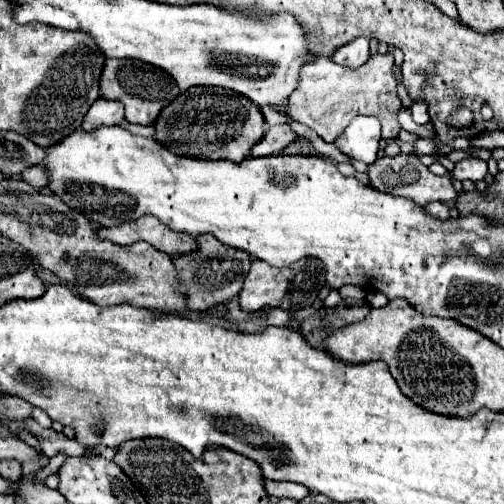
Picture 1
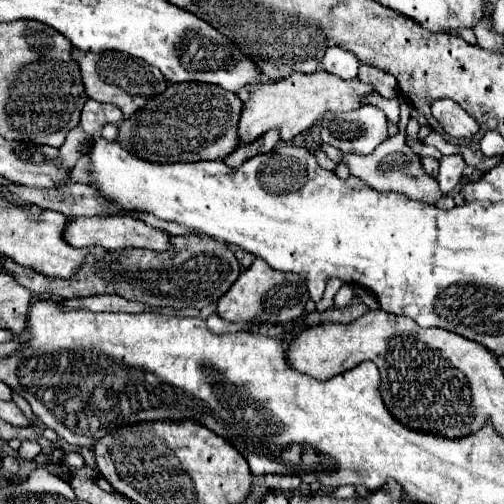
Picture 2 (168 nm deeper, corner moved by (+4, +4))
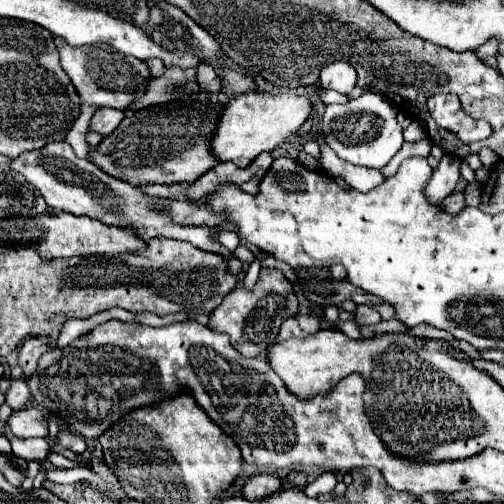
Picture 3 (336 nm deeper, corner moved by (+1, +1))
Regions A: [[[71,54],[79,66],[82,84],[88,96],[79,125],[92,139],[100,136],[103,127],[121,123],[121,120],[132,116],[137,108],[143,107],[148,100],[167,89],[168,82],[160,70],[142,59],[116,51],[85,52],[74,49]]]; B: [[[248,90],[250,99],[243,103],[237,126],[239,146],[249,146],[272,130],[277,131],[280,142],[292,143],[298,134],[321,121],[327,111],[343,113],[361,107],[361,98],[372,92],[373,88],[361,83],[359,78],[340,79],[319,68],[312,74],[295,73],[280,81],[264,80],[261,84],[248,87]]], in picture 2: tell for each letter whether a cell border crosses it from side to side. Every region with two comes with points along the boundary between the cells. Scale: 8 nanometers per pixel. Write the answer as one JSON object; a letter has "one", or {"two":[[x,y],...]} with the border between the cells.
{"A":{"two":[[88,100],[92,99],[98,102],[114,104],[121,111],[124,118]]},"B":"one"}

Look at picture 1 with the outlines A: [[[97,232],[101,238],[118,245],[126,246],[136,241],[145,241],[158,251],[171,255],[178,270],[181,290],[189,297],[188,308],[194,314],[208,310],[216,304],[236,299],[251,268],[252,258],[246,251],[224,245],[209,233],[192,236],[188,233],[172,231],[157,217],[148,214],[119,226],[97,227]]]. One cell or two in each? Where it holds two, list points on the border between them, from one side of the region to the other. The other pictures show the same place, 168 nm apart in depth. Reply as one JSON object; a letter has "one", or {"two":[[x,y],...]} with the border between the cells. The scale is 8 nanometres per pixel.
{"A":{"two":[[195,236],[195,249],[174,258]]}}

